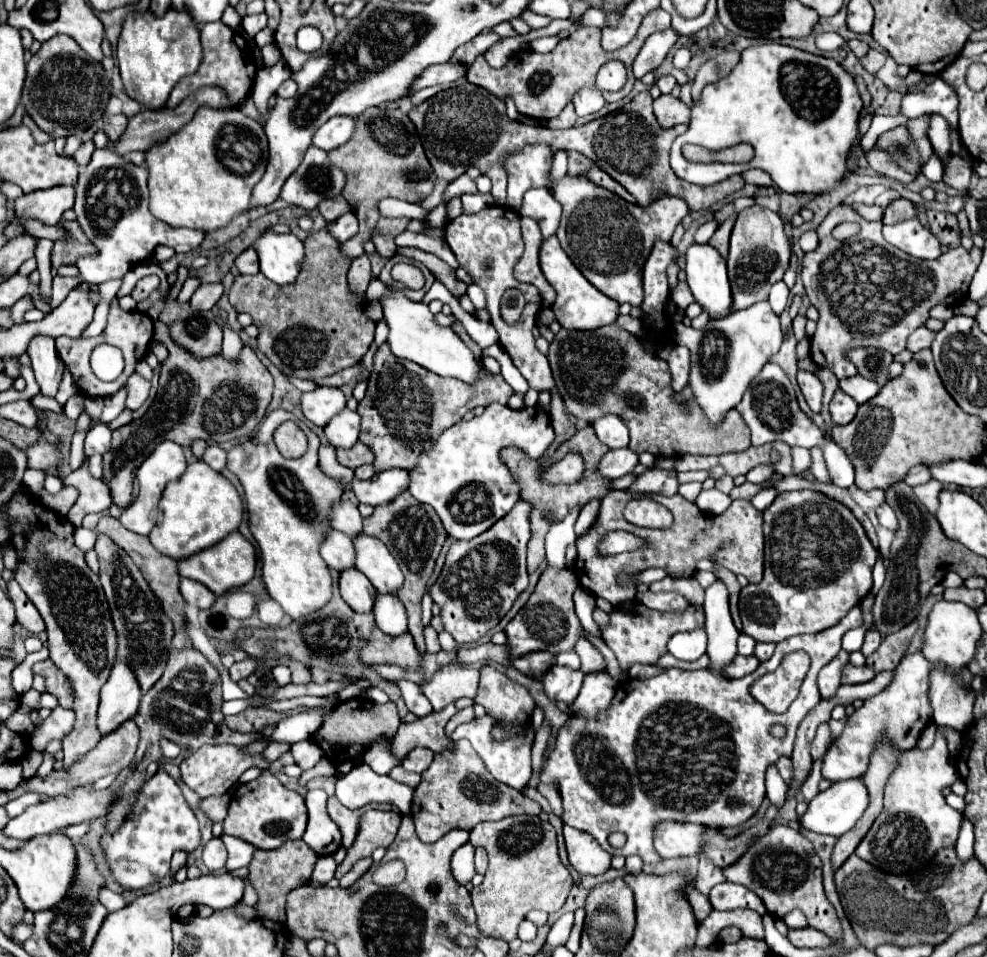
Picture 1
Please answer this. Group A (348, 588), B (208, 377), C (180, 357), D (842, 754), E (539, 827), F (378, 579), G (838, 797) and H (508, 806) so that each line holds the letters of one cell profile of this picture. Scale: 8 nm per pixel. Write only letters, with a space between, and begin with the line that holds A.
A
B C
D
E
F
G
H

